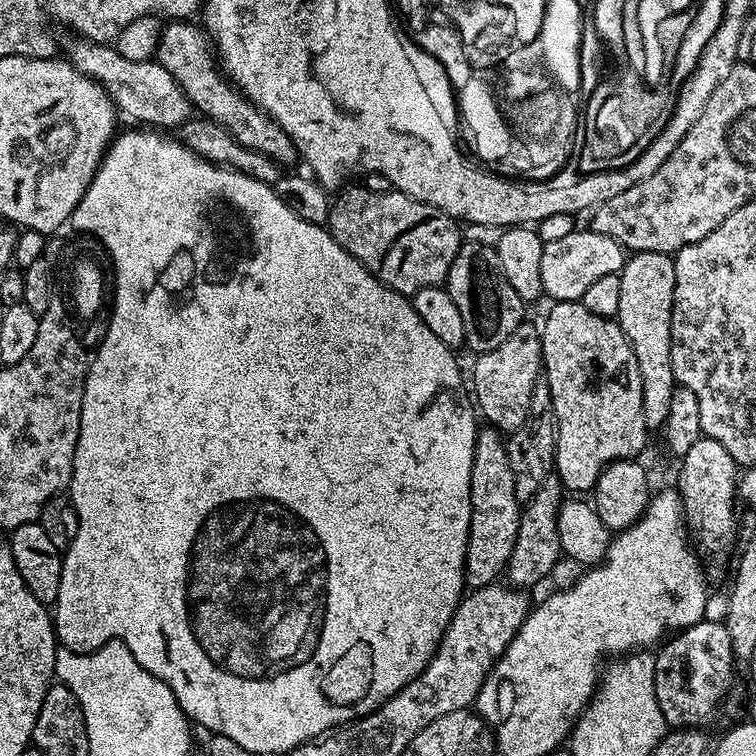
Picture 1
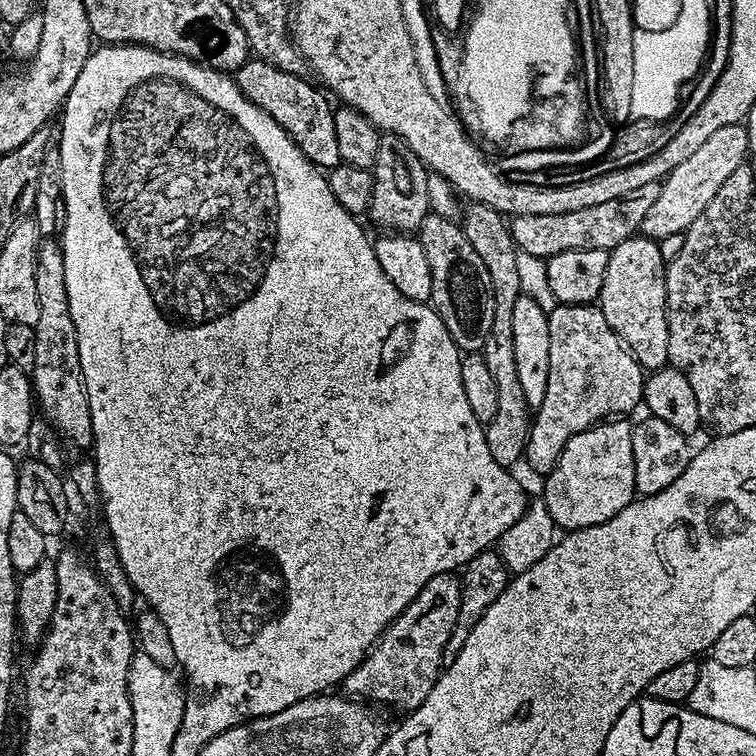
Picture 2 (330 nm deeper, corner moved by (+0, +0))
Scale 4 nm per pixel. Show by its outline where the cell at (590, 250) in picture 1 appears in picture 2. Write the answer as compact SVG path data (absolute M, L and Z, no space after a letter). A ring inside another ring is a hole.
M743 123L722 126L694 155L674 166L672 173L664 177L654 206L650 206L646 218L642 218L640 232L657 242L665 242L671 236L679 237L687 232L694 218L710 206L710 198L722 190L722 182L726 182L726 178L730 178L730 174L739 168L745 167L748 159L747 127Z

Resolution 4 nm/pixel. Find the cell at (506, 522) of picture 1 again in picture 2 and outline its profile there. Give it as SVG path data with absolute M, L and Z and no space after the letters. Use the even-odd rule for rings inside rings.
M443 572L430 578L430 582L426 582L426 586L418 590L418 598L414 598L414 602L410 602L410 606L406 606L406 610L402 610L402 614L392 620L387 630L372 645L372 649L364 655L363 662L344 679L343 691L349 697L363 698L373 705L393 704L400 714L407 714L422 706L422 702L426 702L426 694L430 694L442 671L446 642L450 642L450 630L454 630L454 622L458 622L461 602L459 575Z

